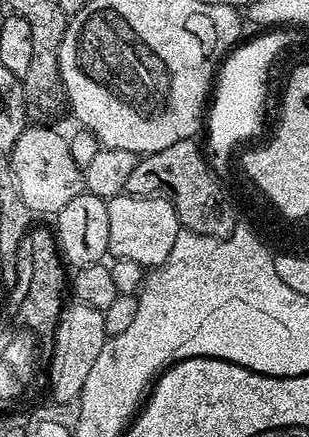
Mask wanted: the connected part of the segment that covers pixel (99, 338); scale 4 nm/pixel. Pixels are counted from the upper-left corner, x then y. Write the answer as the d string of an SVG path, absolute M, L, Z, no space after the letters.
M69 302L60 311L56 333L50 340L52 364L48 367L48 383L52 386L51 398L57 403L79 400L86 373L94 369L94 361L106 341L104 313L85 303Z

